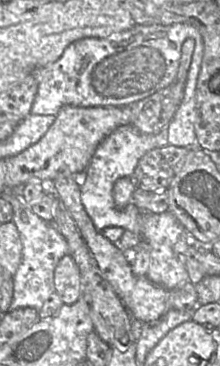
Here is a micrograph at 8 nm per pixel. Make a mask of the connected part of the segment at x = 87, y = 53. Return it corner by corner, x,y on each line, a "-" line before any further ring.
187,23
135,24
129,30
107,38
82,38
71,43
57,61
36,68
32,72
38,83
38,91
31,113
56,116
65,105
129,108
131,104
167,88
176,80
181,48
187,39
194,40
195,48
188,70
185,94
165,131
170,145
198,147
195,133
196,88
203,60
204,44
199,31

